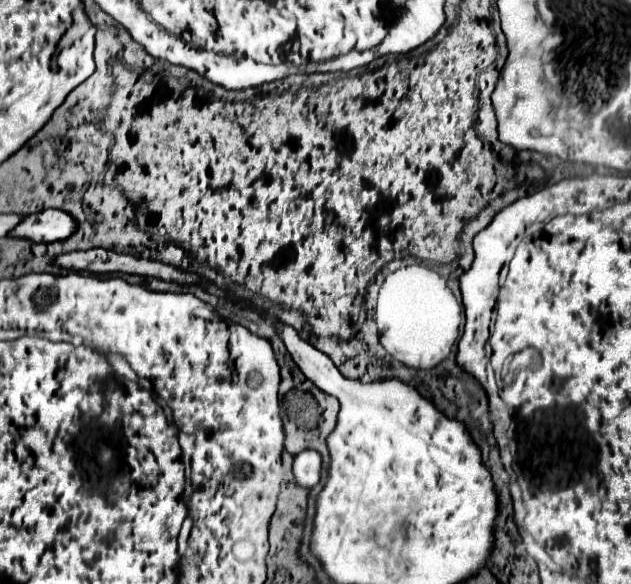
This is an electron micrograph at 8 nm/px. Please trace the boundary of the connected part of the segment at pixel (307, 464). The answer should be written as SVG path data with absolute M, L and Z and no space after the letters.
M304 450L294 458L294 478L304 488L314 488L320 482L322 456L316 450Z

